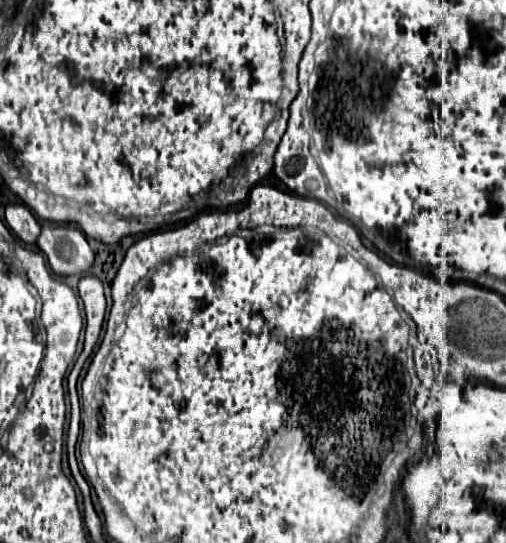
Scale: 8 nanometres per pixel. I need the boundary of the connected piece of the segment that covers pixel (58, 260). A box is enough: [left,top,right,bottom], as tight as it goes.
[37,224,93,274]

